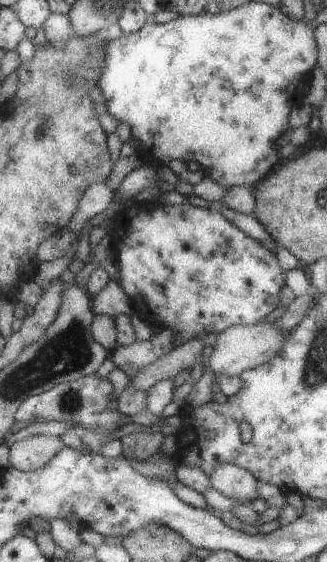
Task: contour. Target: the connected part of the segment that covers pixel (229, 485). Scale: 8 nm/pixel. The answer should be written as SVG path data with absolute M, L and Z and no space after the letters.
M217 464L208 477L217 492L235 500L245 500L247 505L259 496L258 480L248 470L234 464Z

